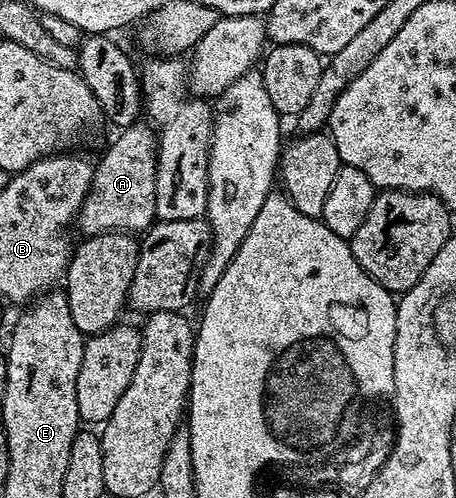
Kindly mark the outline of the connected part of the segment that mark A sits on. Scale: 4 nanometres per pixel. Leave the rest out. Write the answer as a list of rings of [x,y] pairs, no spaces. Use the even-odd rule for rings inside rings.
[[[137,122],[121,129],[119,136],[107,146],[106,153],[97,157],[92,186],[76,221],[83,237],[98,236],[101,232],[142,234],[155,223],[158,133],[146,124]]]

